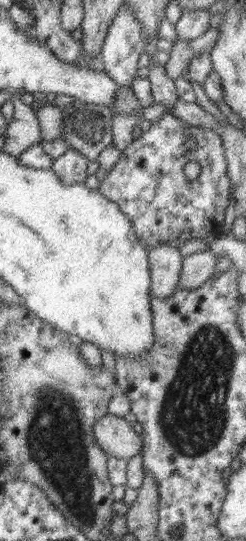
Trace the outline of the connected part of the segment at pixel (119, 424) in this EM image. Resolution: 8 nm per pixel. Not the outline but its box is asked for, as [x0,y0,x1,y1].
[93,413,142,460]

